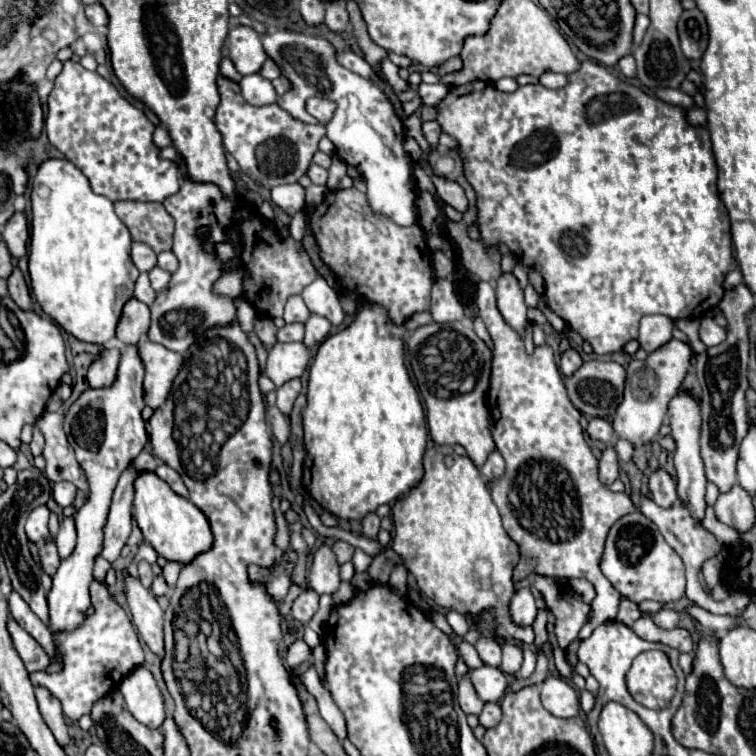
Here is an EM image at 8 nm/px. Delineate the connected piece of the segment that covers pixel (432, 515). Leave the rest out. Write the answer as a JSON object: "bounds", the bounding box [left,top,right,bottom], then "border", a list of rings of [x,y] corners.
{"bounds":[391,446,535,644],"border":[[[433,446],[425,452],[423,468],[423,480],[419,482],[419,488],[413,488],[405,498],[397,500],[391,516],[395,524],[393,544],[391,548],[403,558],[409,572],[417,578],[417,584],[421,592],[433,600],[437,606],[443,606],[447,610],[457,610],[459,614],[467,612],[479,612],[485,608],[493,608],[493,614],[497,616],[497,634],[505,640],[519,638],[525,644],[535,642],[533,628],[517,628],[511,622],[509,616],[509,600],[515,592],[515,584],[511,580],[513,564],[519,560],[519,548],[509,538],[501,524],[501,516],[497,506],[491,500],[491,494],[487,490],[487,480],[481,478],[477,466],[469,460],[469,456],[455,456],[455,462],[451,468],[443,464],[443,456],[451,452],[451,448],[445,446]]]}

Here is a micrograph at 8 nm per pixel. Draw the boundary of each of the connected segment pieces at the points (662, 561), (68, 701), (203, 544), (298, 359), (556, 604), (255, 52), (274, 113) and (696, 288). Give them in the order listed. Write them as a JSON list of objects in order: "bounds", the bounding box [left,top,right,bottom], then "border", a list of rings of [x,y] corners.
[{"bounds":[601,510,685,604],"border":[[[639,510],[621,516],[609,530],[601,570],[623,596],[627,596],[637,604],[643,600],[655,600],[655,602],[667,604],[667,602],[679,600],[685,592],[683,560],[665,542],[655,522],[651,522]]]},{"bounds":[33,582,143,720],"border":[[[91,582],[91,602],[95,612],[85,620],[85,624],[73,632],[57,634],[57,644],[63,654],[63,666],[55,674],[33,672],[33,686],[45,686],[49,692],[61,700],[63,714],[71,720],[79,720],[85,714],[91,714],[91,708],[97,700],[117,690],[121,680],[143,664],[143,648],[139,644],[137,630],[123,612],[123,608],[111,598],[103,582]]]},{"bounds":[133,472,213,564],"border":[[[137,472],[133,488],[133,518],[143,532],[143,538],[157,550],[157,554],[165,556],[167,560],[187,564],[189,560],[193,560],[193,556],[197,556],[197,552],[205,552],[205,548],[211,548],[213,534],[205,514],[193,502],[173,492],[169,484],[161,480],[155,472]]]},{"bounds":[265,342,309,386],"border":[[[275,342],[269,350],[265,372],[273,380],[275,386],[285,384],[291,378],[299,378],[309,364],[309,352],[303,342],[281,344]]]},{"bounds":[535,576,591,650],"border":[[[539,576],[535,586],[541,590],[549,610],[555,616],[555,638],[559,648],[567,650],[569,642],[573,642],[583,628],[583,624],[591,618],[591,606],[575,596],[569,596],[565,588],[555,578]]]},{"bounds":[227,26,267,76],"border":[[[249,26],[231,28],[227,36],[227,46],[229,46],[231,62],[235,64],[237,72],[243,76],[259,72],[261,64],[267,60],[259,34]]]},{"bounds":[215,76,325,188],"border":[[[219,76],[217,86],[221,104],[215,114],[215,124],[223,136],[225,150],[239,162],[241,172],[265,188],[299,182],[317,152],[319,140],[325,136],[323,126],[301,122],[277,104],[251,106],[243,100],[239,84],[229,78]]]},{"bounds":[437,60,737,354],"border":[[[585,60],[581,68],[569,76],[569,84],[559,90],[549,90],[541,84],[529,84],[505,94],[497,90],[493,82],[483,80],[451,86],[447,96],[437,104],[437,122],[441,130],[459,144],[457,152],[463,160],[465,178],[477,194],[477,224],[483,242],[491,246],[505,244],[521,264],[537,270],[545,280],[543,296],[547,306],[565,322],[569,322],[569,326],[593,346],[595,354],[619,352],[629,340],[635,340],[639,320],[645,314],[669,314],[673,320],[699,318],[709,308],[719,304],[723,296],[723,278],[737,264],[731,252],[731,224],[727,208],[723,206],[717,192],[717,164],[713,158],[709,132],[707,128],[695,130],[689,126],[683,108],[653,98],[645,90],[621,82],[609,68],[593,60]]]}]

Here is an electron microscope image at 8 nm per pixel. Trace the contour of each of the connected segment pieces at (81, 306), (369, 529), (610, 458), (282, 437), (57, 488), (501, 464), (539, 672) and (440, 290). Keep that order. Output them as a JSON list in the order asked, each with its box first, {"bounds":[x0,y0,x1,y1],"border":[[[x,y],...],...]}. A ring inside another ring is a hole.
[{"bounds":[29,158,139,344],"border":[[[65,158],[45,160],[31,182],[31,252],[29,274],[31,289],[43,312],[57,320],[77,340],[105,344],[115,336],[115,326],[123,304],[133,298],[133,286],[139,276],[131,262],[131,236],[117,218],[113,202],[91,190],[83,172]]]},{"bounds":[363,512,381,540],"border":[[[371,512],[371,514],[367,514],[365,518],[363,518],[363,536],[365,538],[369,538],[369,540],[377,540],[377,532],[379,532],[379,524],[381,524],[381,518],[375,514],[375,512]]]},{"bounds":[599,444,619,484],"border":[[[609,444],[599,458],[599,480],[603,484],[611,484],[619,476],[619,462],[617,462],[617,452],[615,446]]]},{"bounds":[267,406,289,444],"border":[[[275,406],[267,410],[267,418],[269,418],[269,424],[271,424],[271,432],[275,436],[275,440],[279,444],[285,444],[287,438],[289,438],[289,422],[285,418],[285,414],[281,414]]]},{"bounds":[53,482,77,508],"border":[[[57,482],[57,484],[53,486],[53,500],[55,500],[61,508],[71,506],[75,494],[77,494],[77,488],[73,488],[73,484],[69,484],[69,482]]]},{"bounds":[481,450,505,480],"border":[[[493,450],[489,454],[489,458],[487,458],[487,462],[481,466],[481,474],[487,480],[493,480],[493,478],[501,476],[501,472],[505,472],[505,460],[503,460],[503,456],[497,450]]]},{"bounds":[521,650,547,686],"border":[[[539,650],[537,668],[535,668],[535,672],[533,672],[527,680],[523,680],[521,686],[527,686],[527,684],[541,684],[545,678],[547,678],[547,658],[545,658],[545,654]]]},{"bounds":[431,278,463,324],"border":[[[435,278],[435,282],[433,282],[431,314],[433,314],[433,320],[439,324],[463,320],[463,306],[459,304],[459,300],[453,292],[453,284],[445,278]]]}]

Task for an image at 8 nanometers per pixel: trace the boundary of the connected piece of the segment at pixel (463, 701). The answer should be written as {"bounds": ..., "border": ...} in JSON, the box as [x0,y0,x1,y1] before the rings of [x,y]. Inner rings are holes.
{"bounds":[459,674,483,714],"border":[[[463,674],[459,678],[459,706],[465,714],[479,714],[483,708],[483,702],[479,700],[469,674]]]}

